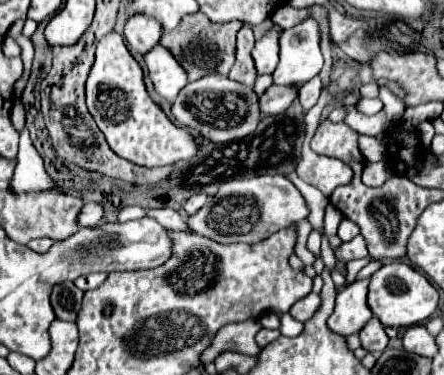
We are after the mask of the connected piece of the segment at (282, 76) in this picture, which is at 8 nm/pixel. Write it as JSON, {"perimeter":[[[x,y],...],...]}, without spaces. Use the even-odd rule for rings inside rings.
{"perimeter":[[[315,20],[287,28],[279,38],[279,66],[273,72],[273,84],[297,86],[319,74],[323,56],[319,50],[319,26]]]}

